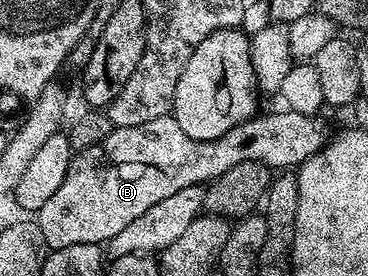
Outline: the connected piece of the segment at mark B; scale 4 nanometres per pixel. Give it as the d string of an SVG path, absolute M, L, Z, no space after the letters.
M284 112L254 115L242 125L236 125L231 131L210 141L191 139L191 135L185 134L183 127L179 127L179 123L171 115L151 119L151 123L139 123L135 127L114 127L111 135L103 139L103 143L95 143L95 147L74 152L73 162L67 167L67 175L63 175L59 191L55 191L55 195L51 195L51 199L47 199L47 203L43 203L41 210L35 214L46 246L54 250L75 243L108 243L115 235L119 235L119 231L123 231L123 227L127 227L127 223L139 219L143 211L155 207L155 203L175 195L175 191L183 191L183 187L204 186L223 175L223 171L231 171L235 163L258 161L273 171L289 171L299 167L325 145L325 125L317 121L321 119L307 113Z

